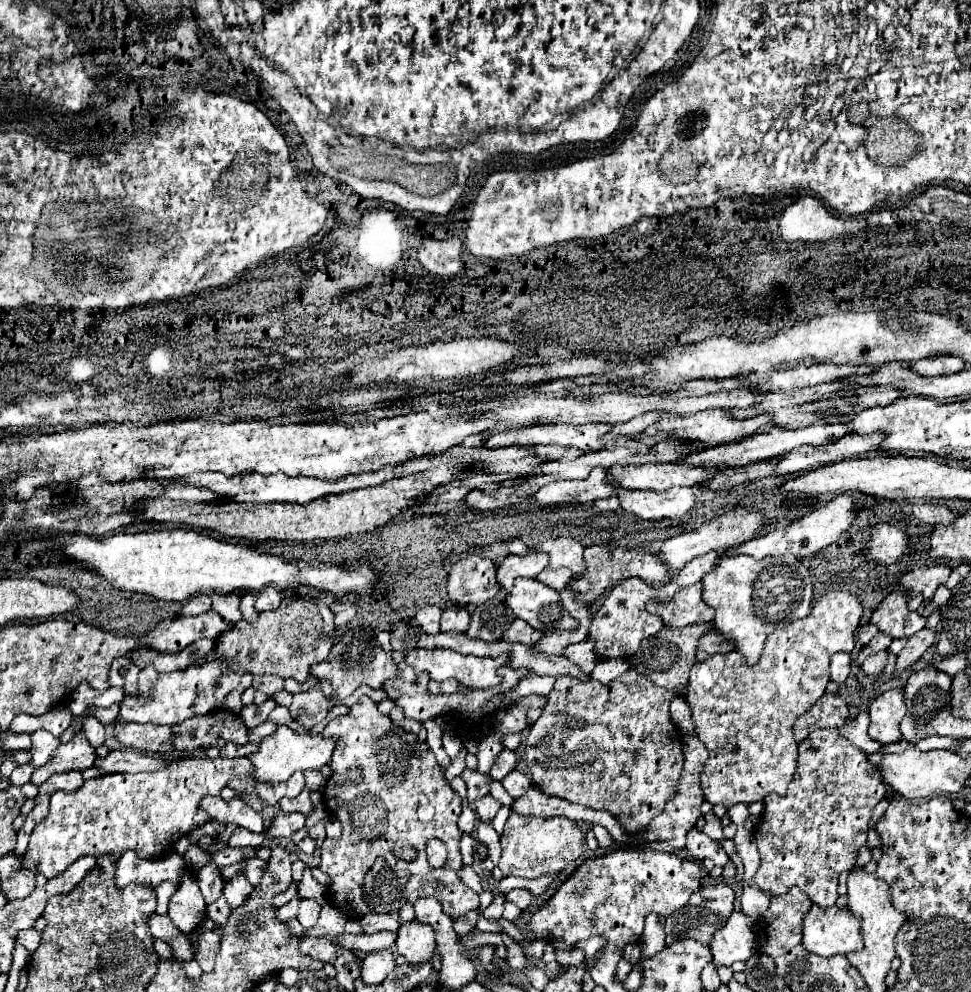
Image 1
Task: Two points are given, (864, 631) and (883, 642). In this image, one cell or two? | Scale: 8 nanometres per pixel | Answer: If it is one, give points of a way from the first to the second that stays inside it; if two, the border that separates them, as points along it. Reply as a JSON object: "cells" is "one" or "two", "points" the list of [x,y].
{"cells":"two","points":[[864,647],[867,646],[867,644],[880,631]]}

